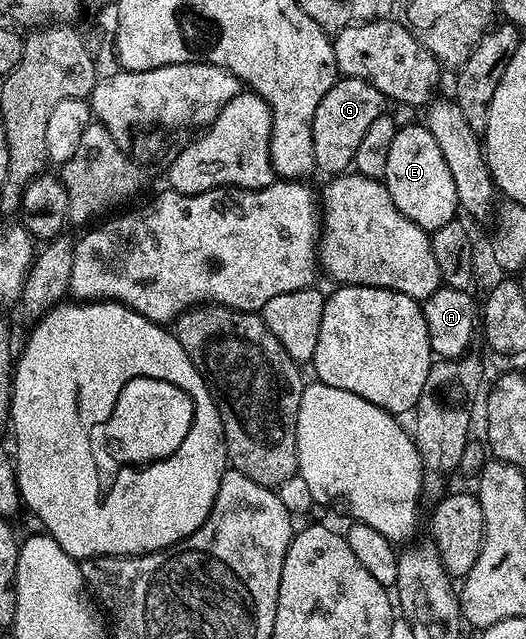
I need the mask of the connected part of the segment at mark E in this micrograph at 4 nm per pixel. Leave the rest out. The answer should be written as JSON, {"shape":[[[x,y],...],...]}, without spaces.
{"shape":[[[423,125],[417,127],[401,126],[397,130],[394,142],[390,145],[390,157],[386,157],[386,173],[383,183],[394,201],[398,205],[400,212],[414,225],[418,225],[423,231],[433,232],[442,229],[442,225],[453,222],[460,211],[460,202],[458,201],[458,189],[454,189],[454,177],[450,177],[450,169],[446,165],[446,157],[442,157],[442,149],[438,149],[438,141],[428,128]]]}

